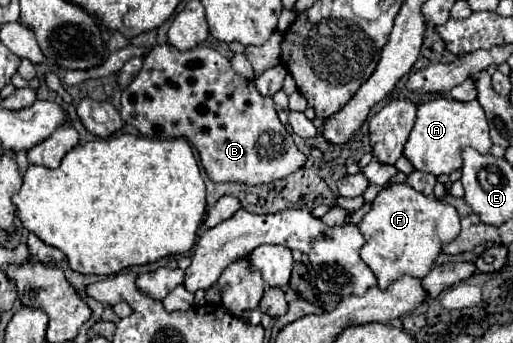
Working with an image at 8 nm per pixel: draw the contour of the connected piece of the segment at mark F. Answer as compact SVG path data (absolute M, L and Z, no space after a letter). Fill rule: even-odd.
M390 183L376 195L376 199L372 201L372 209L364 215L358 229L366 239L364 247L360 249L360 257L374 271L374 275L378 279L378 287L386 289L392 281L396 281L404 275L420 277L420 279L426 277L430 273L436 257L440 255L442 247L452 243L458 237L460 217L452 205L442 203L434 195L424 195L424 193L416 191L414 187L410 187L408 183Z

